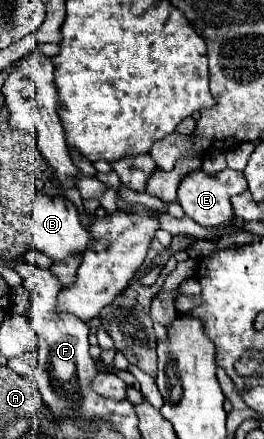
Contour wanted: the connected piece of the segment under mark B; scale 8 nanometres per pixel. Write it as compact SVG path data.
M40 191L34 193L32 203L34 203L34 211L32 211L32 221L30 221L28 229L34 237L34 247L38 251L46 253L52 261L64 261L66 257L74 257L74 255L84 253L84 249L88 247L92 237L90 237L90 231L82 227L80 215L78 215L78 209L74 207L74 203L70 203L62 195L48 197Z

